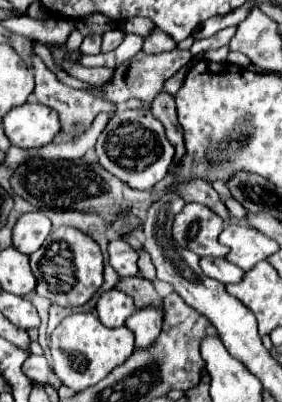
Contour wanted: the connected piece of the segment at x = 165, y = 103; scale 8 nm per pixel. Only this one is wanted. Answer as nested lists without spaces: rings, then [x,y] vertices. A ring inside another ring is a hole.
[[[165,91],[159,93],[155,97],[155,101],[153,101],[151,111],[163,123],[165,133],[169,137],[169,143],[175,147],[173,165],[179,165],[179,161],[185,155],[185,145],[183,145],[183,131],[181,131],[181,125],[177,121],[177,111],[175,111],[175,99],[173,99],[173,95],[169,95]]]

